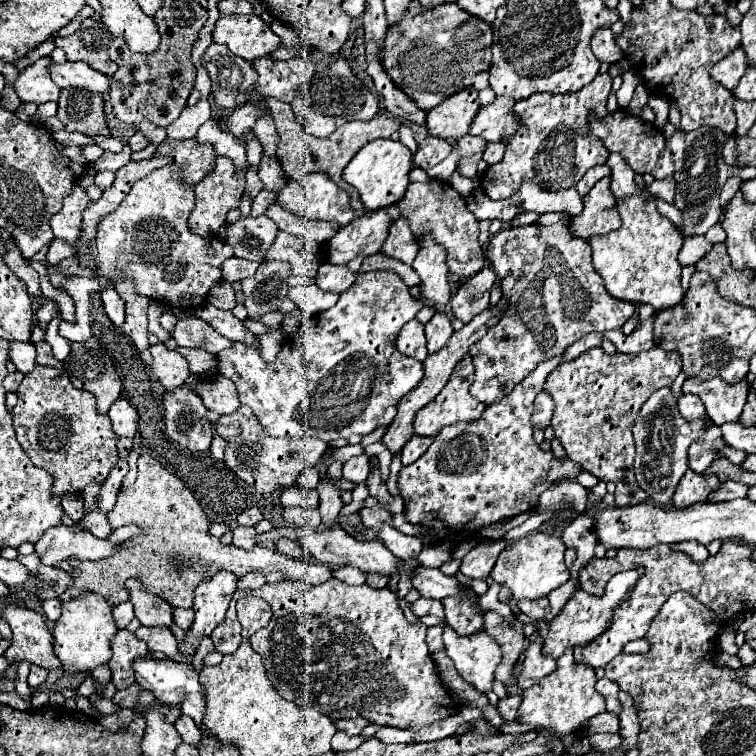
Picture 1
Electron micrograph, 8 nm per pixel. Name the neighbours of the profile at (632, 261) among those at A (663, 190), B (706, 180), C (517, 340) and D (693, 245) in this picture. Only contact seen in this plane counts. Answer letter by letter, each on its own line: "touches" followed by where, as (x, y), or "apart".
A: touches (649, 193)
B: touches (679, 232)
C: touches (603, 278)
D: touches (679, 254)

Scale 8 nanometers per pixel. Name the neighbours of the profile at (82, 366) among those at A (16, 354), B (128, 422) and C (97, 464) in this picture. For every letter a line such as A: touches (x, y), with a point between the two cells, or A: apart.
A: apart
B: touches (112, 404)
C: touches (84, 390)

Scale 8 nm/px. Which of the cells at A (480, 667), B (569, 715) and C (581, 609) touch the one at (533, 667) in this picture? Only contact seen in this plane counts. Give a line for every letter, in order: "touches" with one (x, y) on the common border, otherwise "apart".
A: apart
B: touches (542, 678)
C: touches (545, 654)

